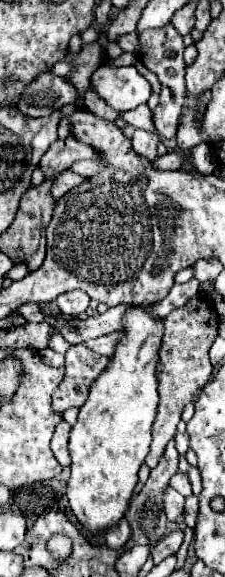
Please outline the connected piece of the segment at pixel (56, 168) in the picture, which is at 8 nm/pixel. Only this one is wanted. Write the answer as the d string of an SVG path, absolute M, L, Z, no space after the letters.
M69 134L65 140L55 140L49 146L39 166L43 168L45 176L53 176L67 170L73 162L79 162L79 160L99 160L99 152L95 152L95 148L91 148L89 144L83 144L81 140L75 140L75 136Z

